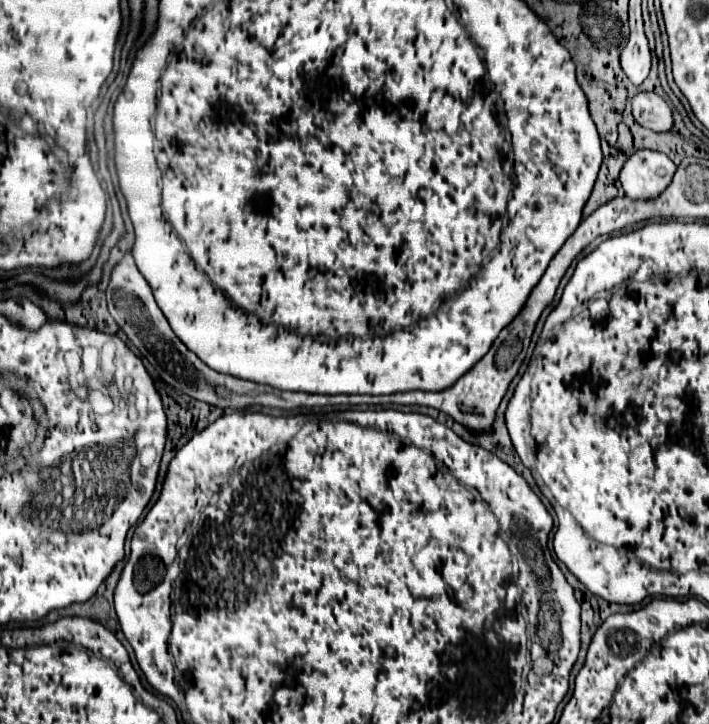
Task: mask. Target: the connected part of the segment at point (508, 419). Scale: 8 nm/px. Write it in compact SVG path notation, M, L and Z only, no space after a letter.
M527 371L521 377L513 397L509 399L507 411L505 411L505 423L517 455L521 457L523 465L527 462L531 469L531 465L534 464L534 452L525 443L529 437L529 381L531 381L531 371Z

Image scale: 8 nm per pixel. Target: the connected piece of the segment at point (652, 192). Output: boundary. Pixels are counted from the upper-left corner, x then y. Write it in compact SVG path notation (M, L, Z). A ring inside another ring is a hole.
M639 149L623 165L619 179L627 197L653 199L671 183L675 169L665 153Z

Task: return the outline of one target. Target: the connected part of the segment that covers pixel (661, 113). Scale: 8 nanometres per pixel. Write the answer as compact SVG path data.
M639 91L631 101L633 117L639 125L653 131L669 131L673 127L671 107L663 97L649 91Z

